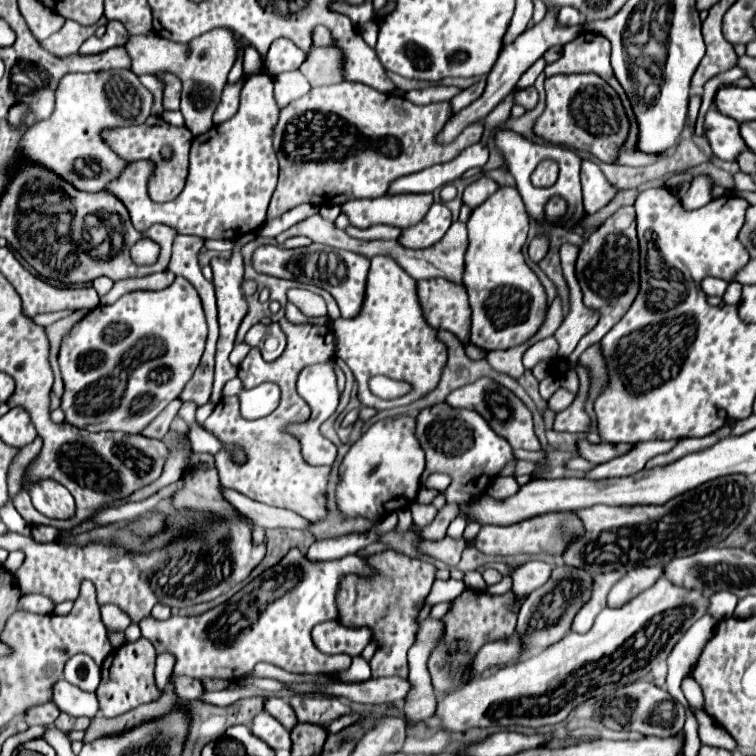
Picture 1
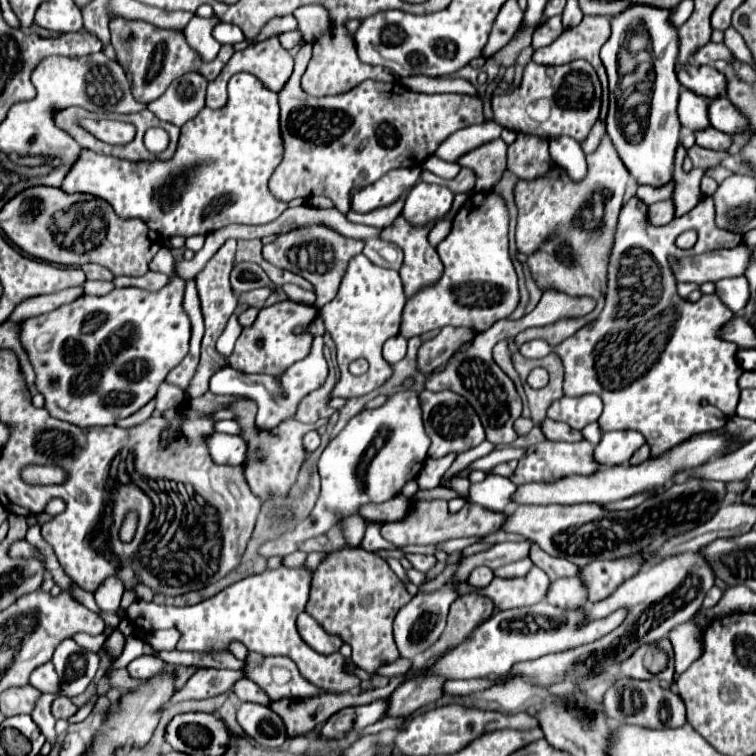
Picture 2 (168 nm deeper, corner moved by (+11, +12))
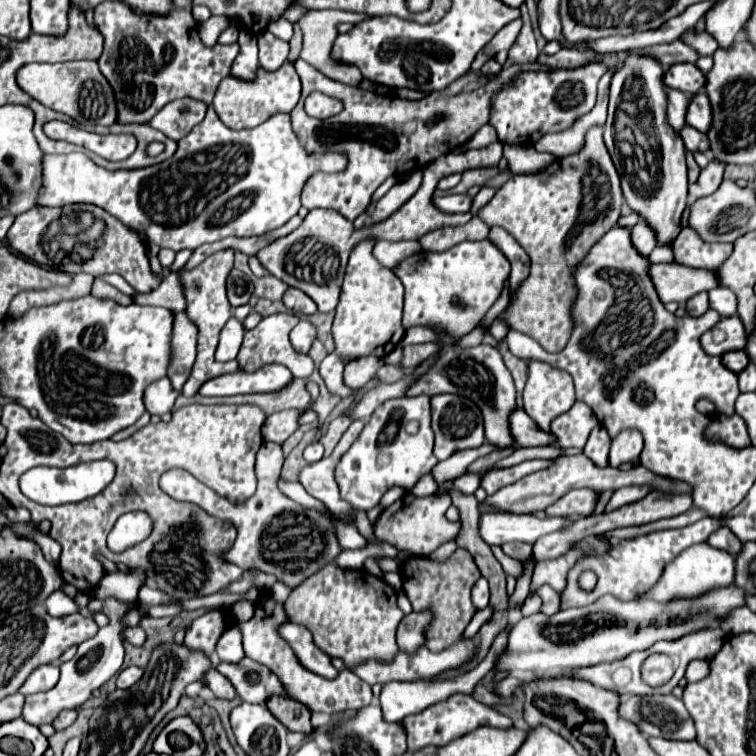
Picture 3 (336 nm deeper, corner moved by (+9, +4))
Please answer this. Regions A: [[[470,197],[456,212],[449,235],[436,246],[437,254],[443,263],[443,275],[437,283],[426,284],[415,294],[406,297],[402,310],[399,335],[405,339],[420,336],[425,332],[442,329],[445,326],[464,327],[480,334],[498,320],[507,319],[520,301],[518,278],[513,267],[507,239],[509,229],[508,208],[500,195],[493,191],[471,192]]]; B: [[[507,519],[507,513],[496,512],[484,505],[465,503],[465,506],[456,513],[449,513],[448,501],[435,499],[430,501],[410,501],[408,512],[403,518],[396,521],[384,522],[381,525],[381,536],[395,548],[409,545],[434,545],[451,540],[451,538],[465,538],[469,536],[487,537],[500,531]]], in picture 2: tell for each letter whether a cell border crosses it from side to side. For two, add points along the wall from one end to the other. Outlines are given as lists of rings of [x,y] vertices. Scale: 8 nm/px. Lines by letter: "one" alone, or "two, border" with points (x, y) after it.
A: one
B: one

